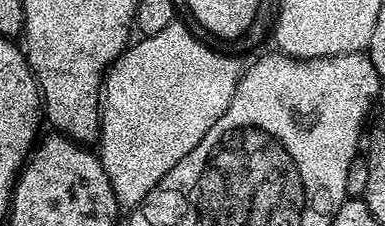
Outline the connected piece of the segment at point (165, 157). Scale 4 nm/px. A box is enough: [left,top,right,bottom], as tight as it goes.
[97,20,241,208]

